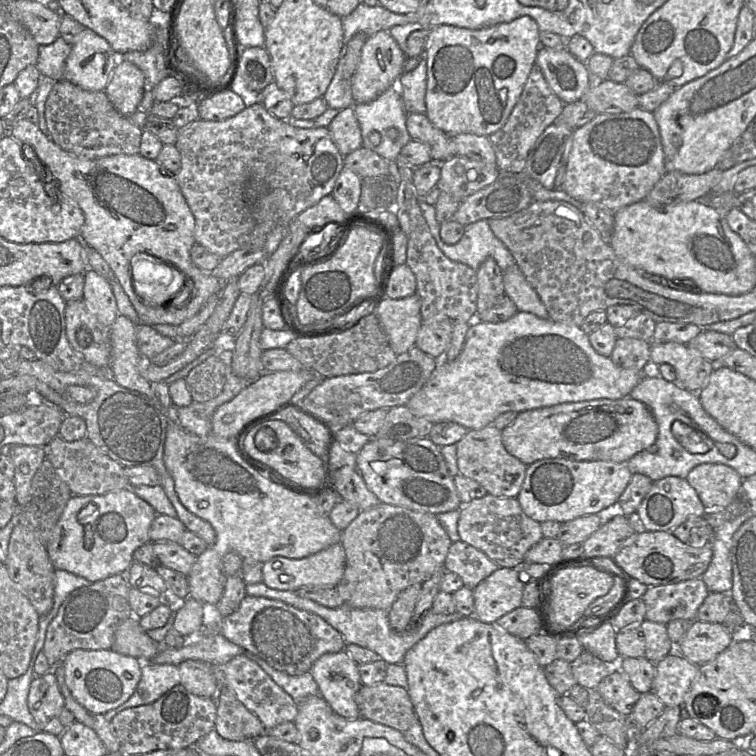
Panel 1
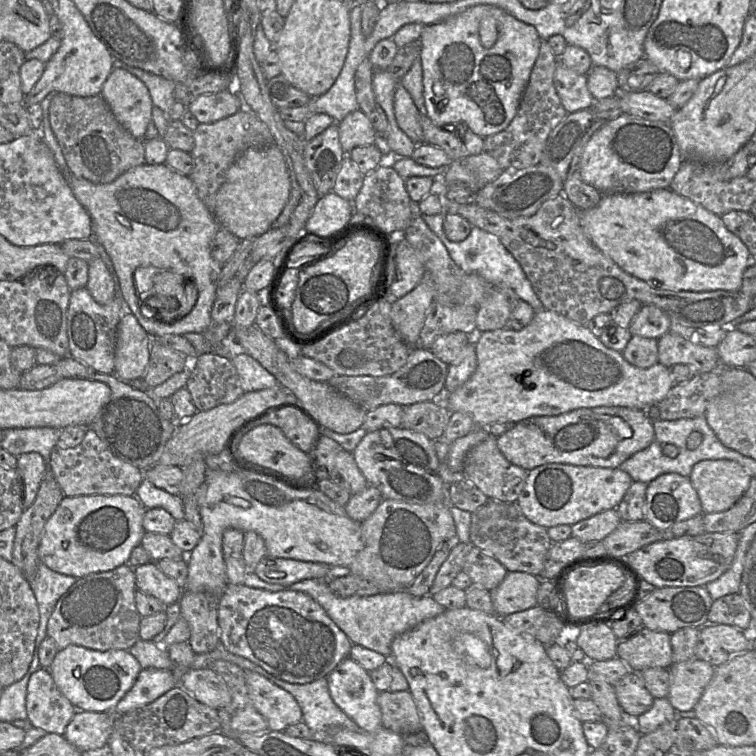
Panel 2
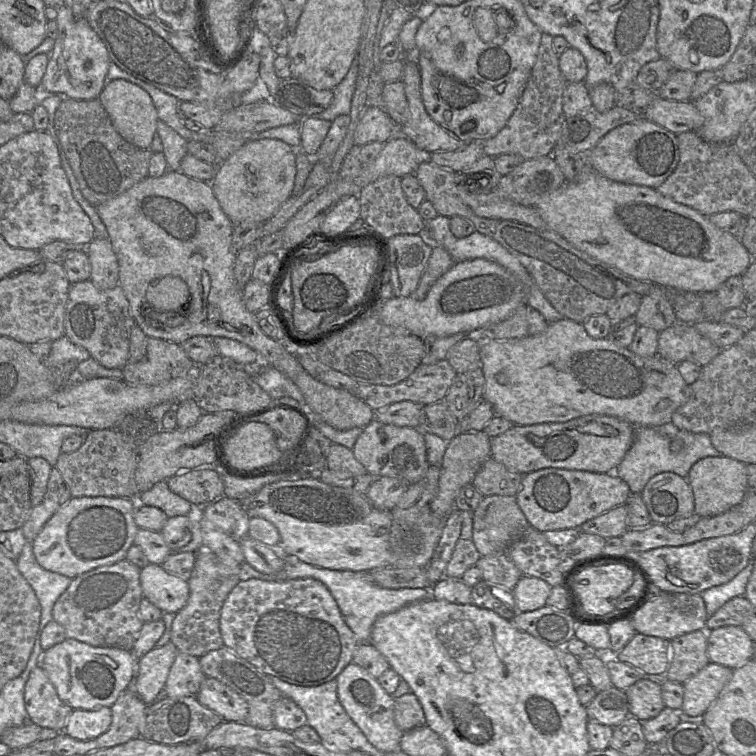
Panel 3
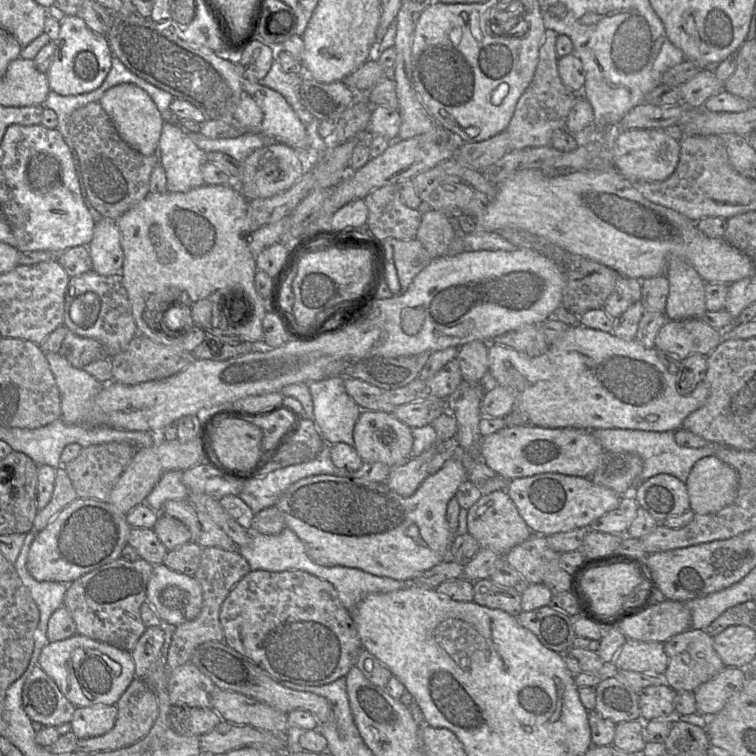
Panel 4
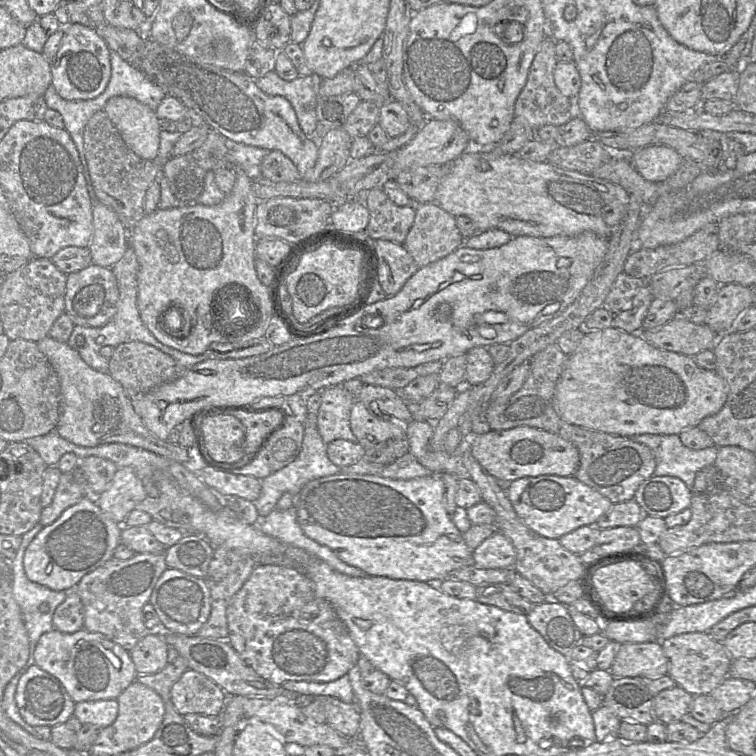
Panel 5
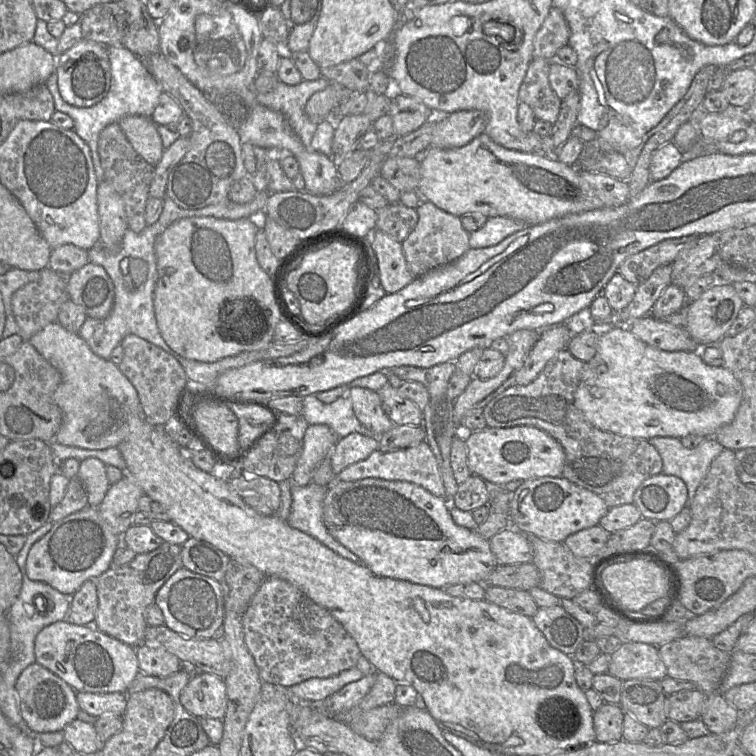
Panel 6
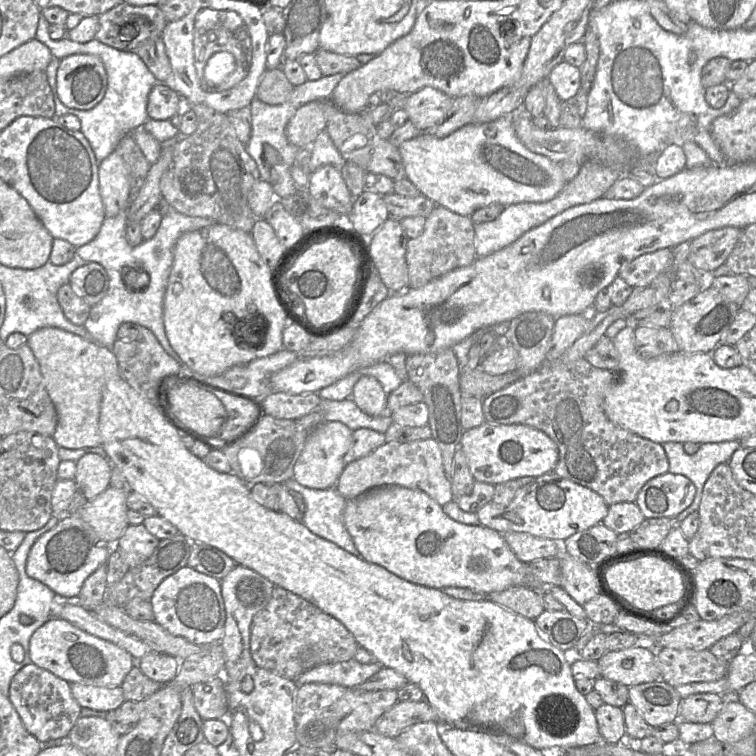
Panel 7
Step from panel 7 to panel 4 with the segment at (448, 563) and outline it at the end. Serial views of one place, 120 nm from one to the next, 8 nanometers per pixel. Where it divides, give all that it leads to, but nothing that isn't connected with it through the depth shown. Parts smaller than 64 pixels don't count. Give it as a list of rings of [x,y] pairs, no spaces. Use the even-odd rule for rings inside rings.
[[[459,445],[455,454],[436,473],[428,475],[409,497],[400,496],[385,482],[320,474],[292,484],[275,507],[281,511],[285,526],[301,539],[306,553],[317,564],[357,568],[376,576],[411,582],[417,575],[450,558],[455,534],[449,528],[446,510],[459,486],[467,480],[467,471],[462,462],[465,452]]]

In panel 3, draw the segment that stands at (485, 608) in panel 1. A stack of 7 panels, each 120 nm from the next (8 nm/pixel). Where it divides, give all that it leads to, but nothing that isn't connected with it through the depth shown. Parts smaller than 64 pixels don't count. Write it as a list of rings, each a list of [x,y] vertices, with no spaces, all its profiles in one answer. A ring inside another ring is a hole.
[[[523,575],[512,590],[518,612],[534,611],[545,606],[551,588],[541,578]]]

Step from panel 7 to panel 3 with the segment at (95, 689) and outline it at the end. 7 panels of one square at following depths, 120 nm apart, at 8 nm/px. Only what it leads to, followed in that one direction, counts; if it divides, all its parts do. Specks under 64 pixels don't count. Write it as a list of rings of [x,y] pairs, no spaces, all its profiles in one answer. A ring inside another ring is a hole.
[[[111,707],[93,710],[75,709],[69,715],[63,732],[74,739],[91,740],[105,733],[111,722]]]

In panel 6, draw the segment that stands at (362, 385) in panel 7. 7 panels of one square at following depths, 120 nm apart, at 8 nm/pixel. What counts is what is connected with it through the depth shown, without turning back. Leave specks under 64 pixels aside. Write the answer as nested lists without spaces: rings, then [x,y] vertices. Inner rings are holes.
[[[353,387],[347,396],[351,399],[357,419],[375,436],[389,431],[394,423],[386,415],[379,394],[363,387]]]

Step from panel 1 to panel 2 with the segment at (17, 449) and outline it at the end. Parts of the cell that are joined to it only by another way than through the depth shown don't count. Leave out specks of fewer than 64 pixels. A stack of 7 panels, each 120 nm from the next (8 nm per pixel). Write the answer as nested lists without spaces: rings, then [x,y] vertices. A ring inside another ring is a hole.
[[[37,452],[19,455],[17,463],[17,470],[23,481],[23,507],[27,509],[34,502],[48,467]]]

